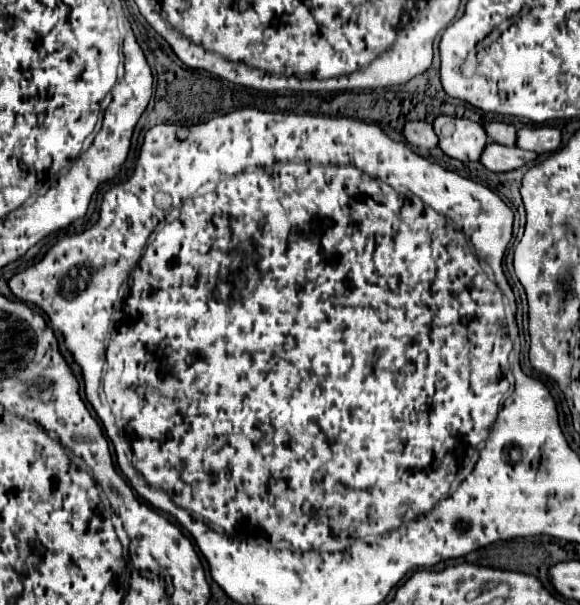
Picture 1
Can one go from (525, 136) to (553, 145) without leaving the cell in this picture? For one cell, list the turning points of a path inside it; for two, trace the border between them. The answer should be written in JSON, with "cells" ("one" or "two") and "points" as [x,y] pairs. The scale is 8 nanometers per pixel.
{"cells":"one","points":[[545,144]]}

